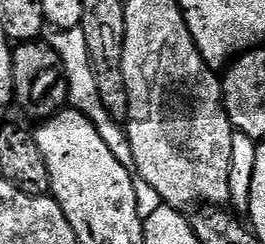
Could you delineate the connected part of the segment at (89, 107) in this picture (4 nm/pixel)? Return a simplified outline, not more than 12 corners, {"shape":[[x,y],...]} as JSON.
{"shape":[[47,29],[44,41],[66,70],[69,107],[90,118],[133,176],[138,216],[164,206],[137,177],[127,131],[102,105],[86,36]]}

